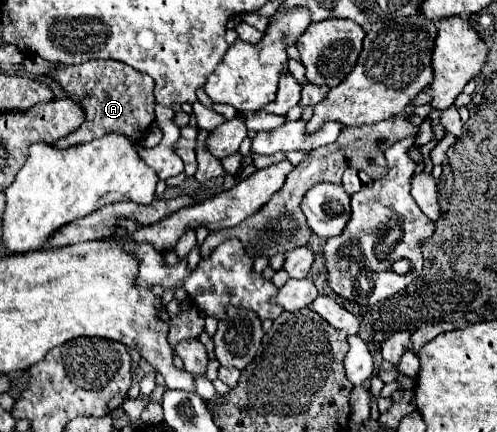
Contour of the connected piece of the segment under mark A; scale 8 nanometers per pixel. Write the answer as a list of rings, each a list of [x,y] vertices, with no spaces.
[[[93,61],[83,65],[69,65],[59,71],[51,73],[53,79],[57,79],[69,97],[77,99],[85,109],[85,123],[71,135],[57,141],[57,147],[69,147],[85,141],[93,141],[99,135],[105,135],[109,131],[117,131],[123,135],[133,137],[135,141],[143,141],[147,135],[149,125],[155,119],[153,107],[153,79],[145,73],[139,73],[137,69],[117,63],[117,61]]]

